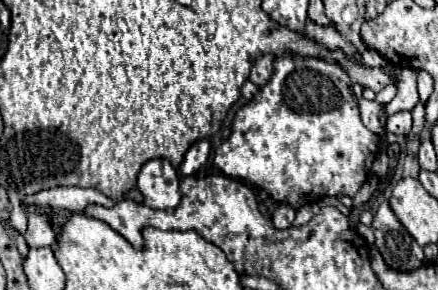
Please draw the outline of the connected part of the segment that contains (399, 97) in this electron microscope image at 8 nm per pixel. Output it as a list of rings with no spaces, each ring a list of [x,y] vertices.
[[[401,69],[399,73],[399,83],[397,83],[397,95],[393,97],[391,103],[385,105],[387,115],[399,113],[399,111],[413,111],[413,107],[419,103],[417,95],[417,73],[415,69]]]

